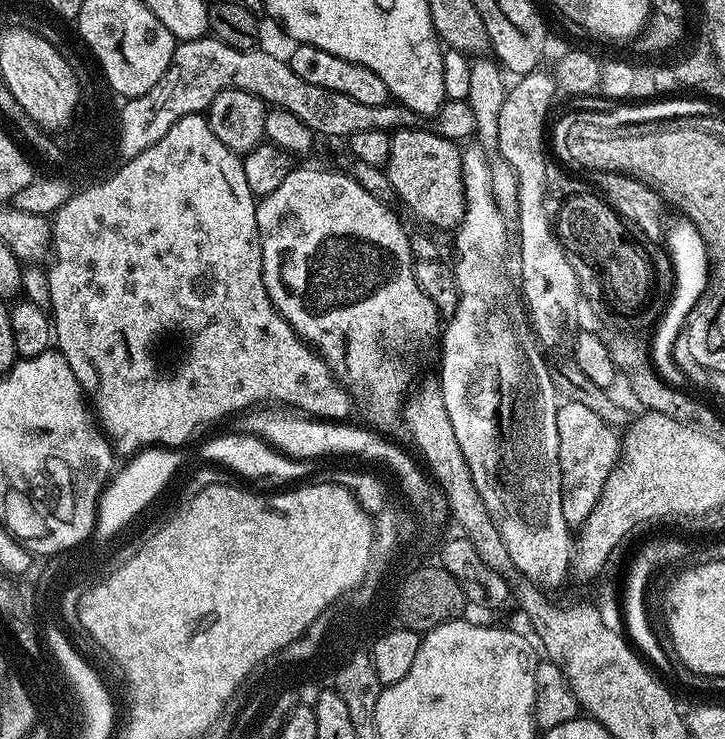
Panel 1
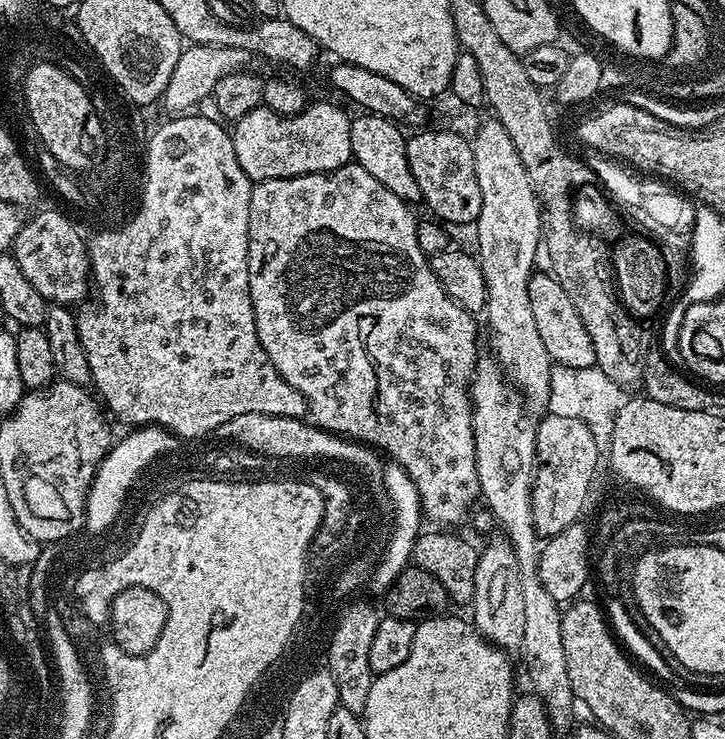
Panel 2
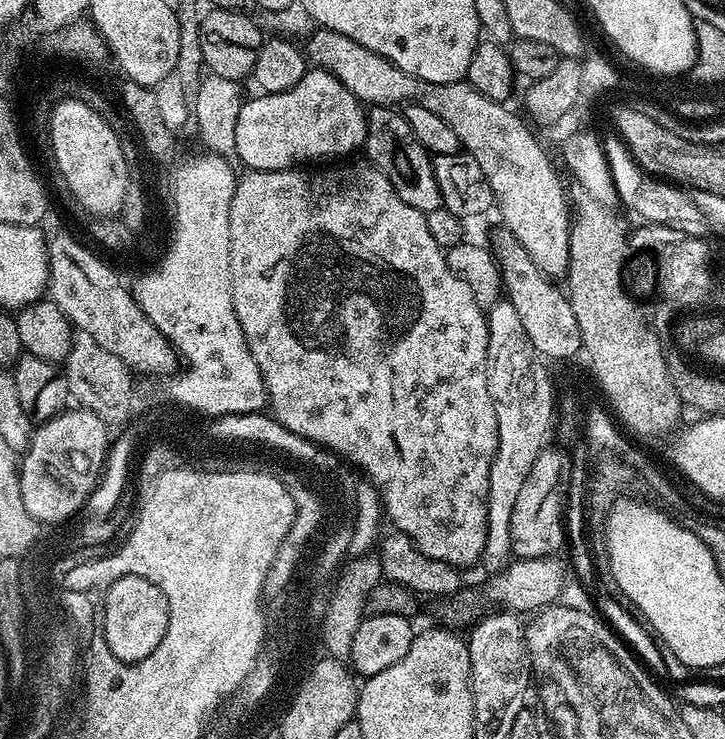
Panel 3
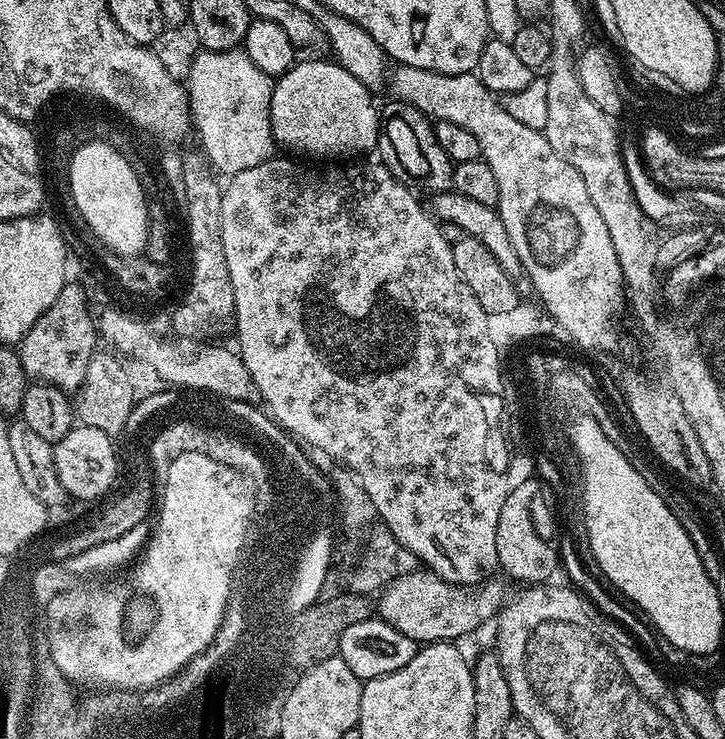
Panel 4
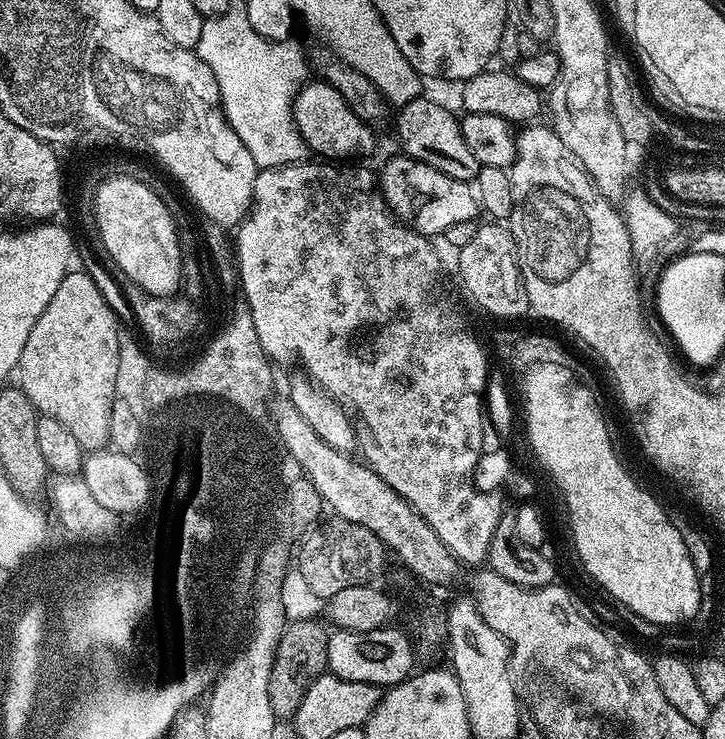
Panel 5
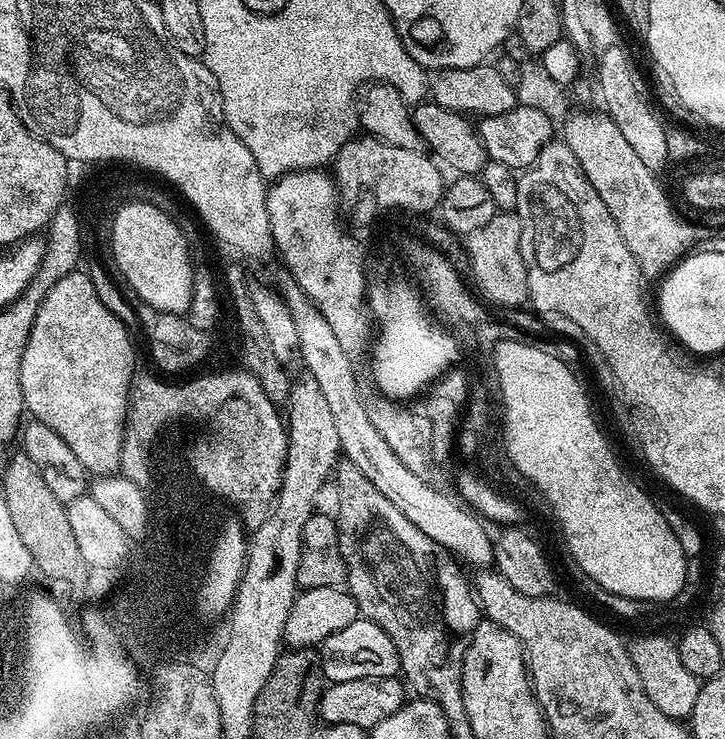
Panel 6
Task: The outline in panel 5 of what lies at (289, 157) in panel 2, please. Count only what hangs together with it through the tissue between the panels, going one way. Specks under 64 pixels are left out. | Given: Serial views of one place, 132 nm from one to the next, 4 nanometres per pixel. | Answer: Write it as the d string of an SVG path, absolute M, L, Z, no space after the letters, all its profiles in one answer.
M308 82L301 87L292 102L292 120L296 123L298 134L306 142L309 153L327 158L332 162L344 162L348 156L356 156L359 152L368 152L375 146L376 140L372 137L373 129L350 110L346 98L334 90L334 86L317 82Z

